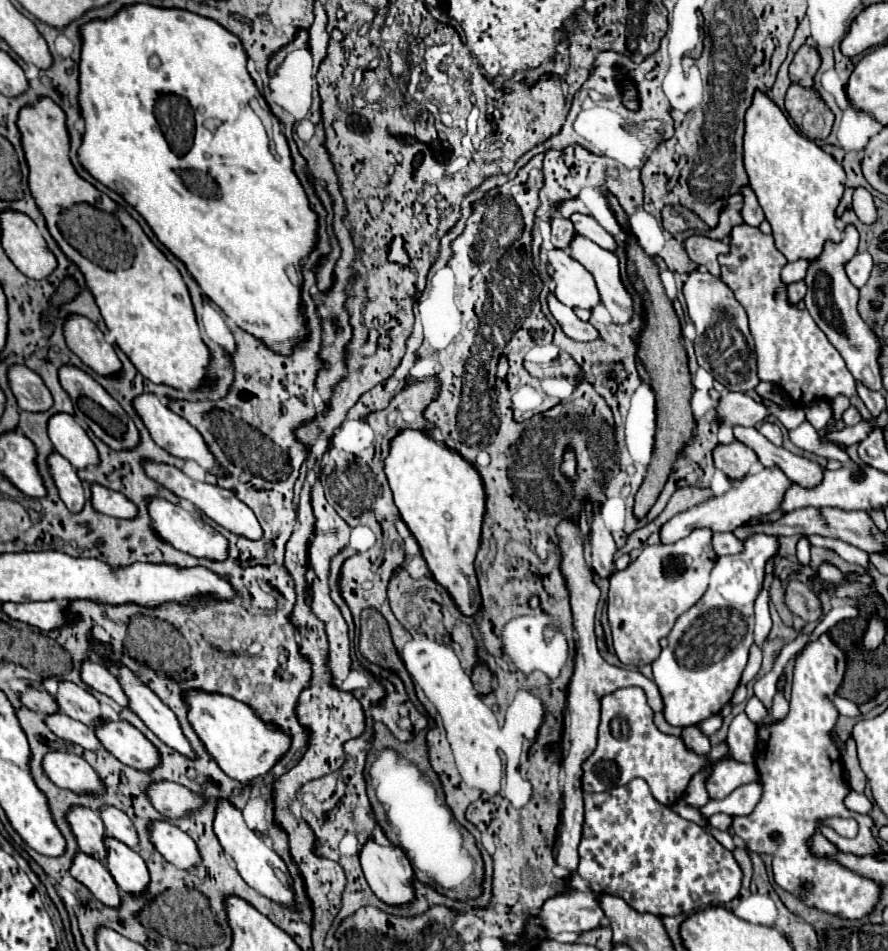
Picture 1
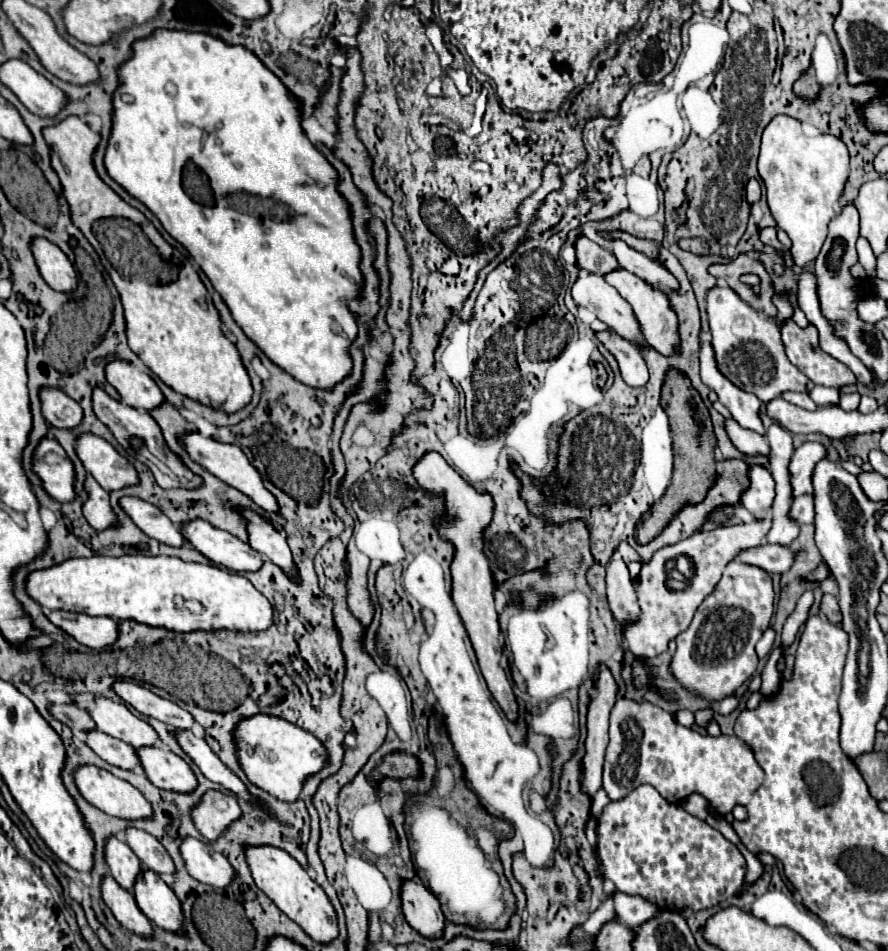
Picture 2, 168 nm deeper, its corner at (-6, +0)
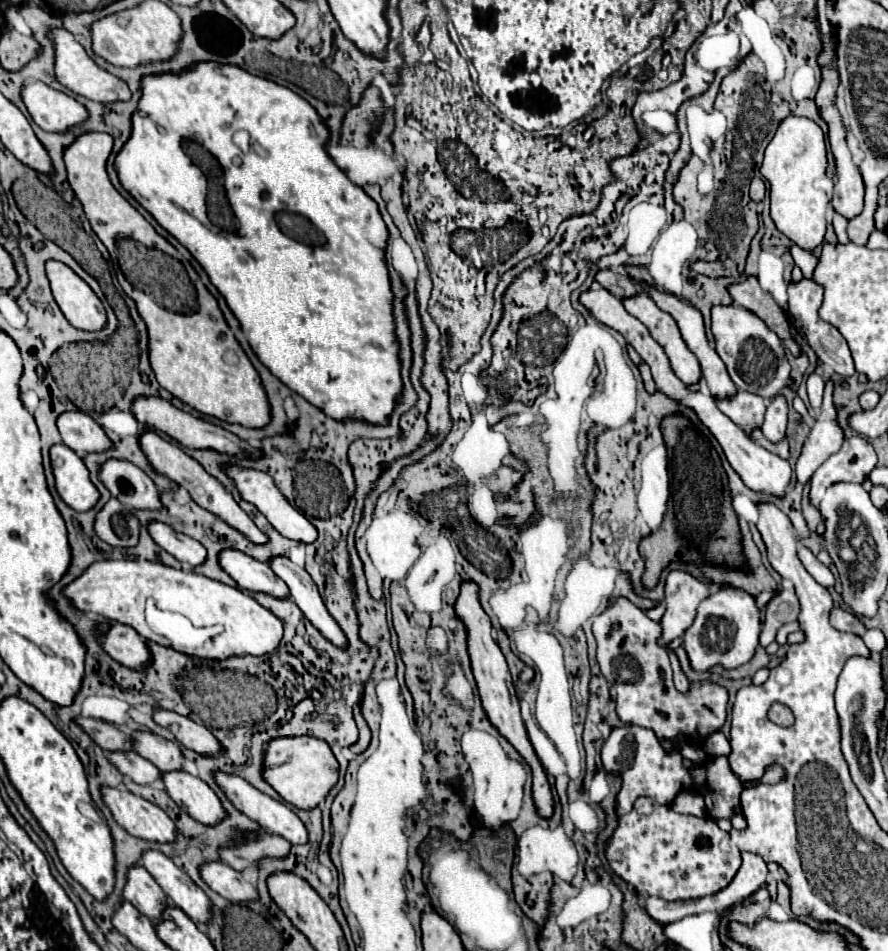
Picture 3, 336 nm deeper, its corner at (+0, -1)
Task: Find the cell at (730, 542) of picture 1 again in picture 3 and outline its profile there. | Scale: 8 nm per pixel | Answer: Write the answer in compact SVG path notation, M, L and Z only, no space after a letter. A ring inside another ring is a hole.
M800 545L800 547L798 547L798 557L800 557L800 561L806 565L806 571L808 571L820 585L824 585L824 587L834 587L834 585L836 585L836 577L834 577L834 573L830 571L830 567L824 565L824 563L820 563L818 557L816 557L808 547Z

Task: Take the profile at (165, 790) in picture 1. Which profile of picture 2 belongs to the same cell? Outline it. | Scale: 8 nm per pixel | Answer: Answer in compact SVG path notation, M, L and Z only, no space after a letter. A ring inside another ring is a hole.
M208 790L200 796L200 802L192 808L190 820L204 838L214 840L224 832L224 828L232 820L240 818L240 814L242 810L234 796L224 794L220 790Z

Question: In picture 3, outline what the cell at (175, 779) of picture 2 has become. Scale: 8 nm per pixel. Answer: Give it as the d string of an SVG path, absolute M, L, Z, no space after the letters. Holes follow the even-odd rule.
M186 771L164 773L166 793L178 803L192 819L202 825L218 825L226 817L218 795L198 777L192 777Z

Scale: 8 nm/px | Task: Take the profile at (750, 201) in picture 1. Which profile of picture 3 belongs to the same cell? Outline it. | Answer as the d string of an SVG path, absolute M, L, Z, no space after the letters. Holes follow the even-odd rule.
M802 279L800 283L790 283L788 285L788 305L790 305L790 315L796 319L800 331L806 335L808 345L814 349L818 359L822 363L830 365L842 377L854 375L856 369L854 369L854 361L850 357L850 349L846 345L846 339L838 333L838 329L834 329L830 323L826 323L818 317L818 309L822 305L822 287L816 285L812 279Z

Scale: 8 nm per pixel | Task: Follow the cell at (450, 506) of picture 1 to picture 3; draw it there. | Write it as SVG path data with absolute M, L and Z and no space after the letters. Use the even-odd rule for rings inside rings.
M464 583L460 597L456 601L456 613L462 617L462 621L468 627L468 651L470 651L470 661L472 661L472 671L474 671L474 679L478 685L478 693L482 699L482 707L486 717L490 719L490 723L498 729L498 733L508 739L514 749L524 757L524 761L528 763L530 771L532 771L532 799L536 805L536 813L544 819L550 819L554 813L554 799L552 799L552 791L550 791L550 783L548 777L534 753L534 747L530 745L528 733L526 733L526 725L522 721L520 715L520 703L518 703L518 695L514 691L514 683L508 671L508 663L498 647L498 643L492 637L492 623L490 617L484 613L484 609L480 607L478 601L478 587L476 583Z

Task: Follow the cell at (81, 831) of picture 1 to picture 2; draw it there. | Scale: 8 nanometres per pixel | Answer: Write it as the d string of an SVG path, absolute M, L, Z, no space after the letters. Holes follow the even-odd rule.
M110 836L106 840L104 858L106 858L108 870L114 876L114 880L122 888L132 890L132 884L134 884L136 876L142 872L142 864L140 864L138 856L130 850L130 846L126 842L118 840L116 836Z

